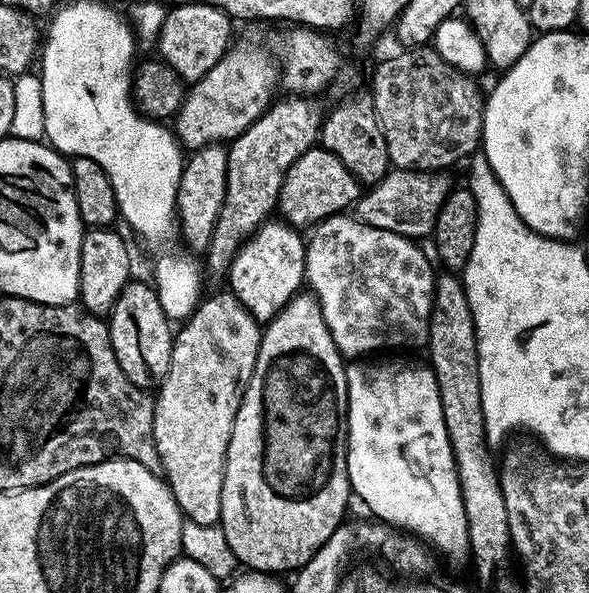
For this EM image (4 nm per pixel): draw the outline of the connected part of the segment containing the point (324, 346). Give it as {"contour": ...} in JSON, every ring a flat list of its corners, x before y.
{"contour":[[301,290,296,293,293,300,274,319,267,321,263,325,260,334,260,349,258,350,258,358,256,359,256,369,246,386,242,402,238,406,238,414,234,418,234,430,230,434,230,446,226,450,226,466,224,467,224,477,222,478,222,514,220,515,219,527,225,532,226,542,229,543,230,550,233,551,237,561,243,567,244,564,248,567,245,569,251,570,252,572,263,572,265,574,281,574,280,572,289,572,289,574,292,574,299,570,306,562,310,562,310,558,325,544,330,538,330,534,334,534,334,530,340,527,342,521,345,519,344,511,348,508,348,496,350,500,350,489,348,487,348,387,346,386,346,360,345,357,341,356,338,346,334,346,334,338,330,338,330,330,326,326,326,318,322,318,322,310,320,309,319,302,316,301,316,297,312,295,311,291]]}

